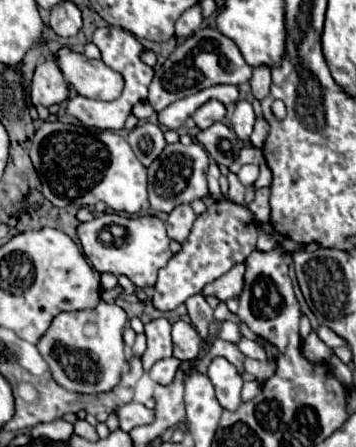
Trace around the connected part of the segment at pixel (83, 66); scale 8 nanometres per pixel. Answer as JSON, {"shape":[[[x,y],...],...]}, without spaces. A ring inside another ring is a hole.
{"shape":[[[62,48],[58,52],[58,66],[66,82],[74,86],[80,96],[92,100],[116,100],[124,88],[122,76],[102,60],[88,60],[84,54]]]}

